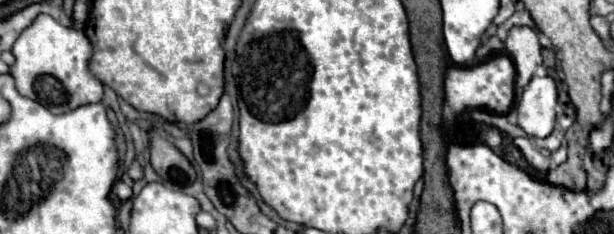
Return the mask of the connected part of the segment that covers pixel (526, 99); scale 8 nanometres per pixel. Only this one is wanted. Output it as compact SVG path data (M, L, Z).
M550 76L532 78L518 104L518 124L528 136L546 138L556 124L558 90Z

